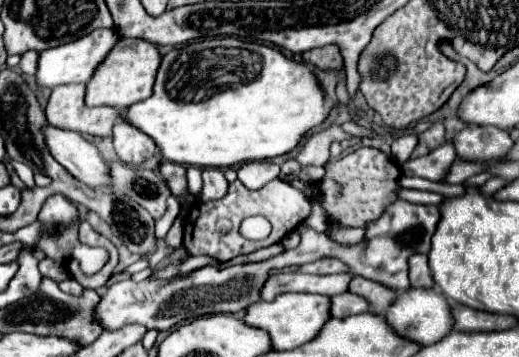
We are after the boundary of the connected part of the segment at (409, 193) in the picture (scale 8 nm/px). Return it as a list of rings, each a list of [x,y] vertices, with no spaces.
[[[403,189],[399,191],[399,199],[405,199],[405,201],[411,201],[411,203],[433,203],[433,205],[439,205],[445,201],[443,195],[439,193],[433,193],[433,191],[415,191],[415,189]]]

